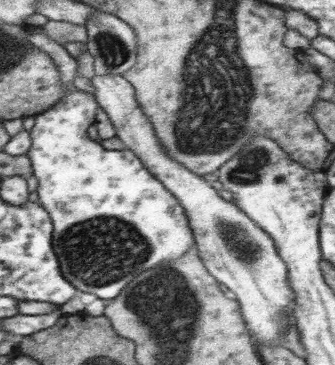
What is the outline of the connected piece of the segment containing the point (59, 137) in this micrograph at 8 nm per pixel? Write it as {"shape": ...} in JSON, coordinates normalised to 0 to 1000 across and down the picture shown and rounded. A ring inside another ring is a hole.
{"shape":[[[119,74],[72,77],[87,115],[161,162],[179,197],[182,230],[194,238],[194,266],[101,318],[101,337],[87,359],[93,403],[75,427],[99,485],[110,493],[113,551],[152,595],[161,619],[152,677],[194,770],[224,784],[230,797],[278,805],[301,822],[334,822],[355,811],[373,775],[385,775],[409,748],[457,732],[487,710],[516,715],[564,688],[567,677],[585,682],[585,655],[561,616],[561,589],[534,551],[490,518],[481,496],[469,501],[469,490],[433,468],[433,458],[391,414],[307,414],[307,403],[296,403],[254,370],[254,353],[266,348],[266,337],[278,337],[284,299],[296,290],[284,282],[287,268],[260,260],[260,252],[206,244],[206,222],[224,200],[224,162],[200,148],[188,123],[134,99]]]}

